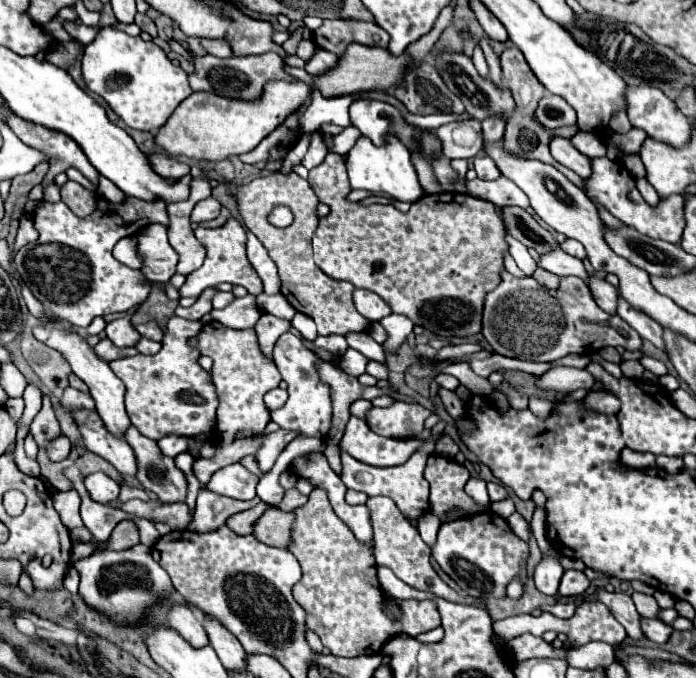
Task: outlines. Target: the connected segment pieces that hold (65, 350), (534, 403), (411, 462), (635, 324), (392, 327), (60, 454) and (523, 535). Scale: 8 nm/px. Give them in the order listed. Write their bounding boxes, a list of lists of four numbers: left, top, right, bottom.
[[34,321,130,439],[530,397,556,419],[340,421,446,521],[618,297,664,349],[380,313,414,355],[48,435,70,461],[506,513,532,541]]

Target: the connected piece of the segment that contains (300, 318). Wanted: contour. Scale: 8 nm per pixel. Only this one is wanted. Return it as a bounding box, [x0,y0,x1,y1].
[292,313,316,339]

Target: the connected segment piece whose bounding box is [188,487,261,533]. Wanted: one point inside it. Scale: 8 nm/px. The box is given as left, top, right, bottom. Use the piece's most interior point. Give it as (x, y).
(212, 510)

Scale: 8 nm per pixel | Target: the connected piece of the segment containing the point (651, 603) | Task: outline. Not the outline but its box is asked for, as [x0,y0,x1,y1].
[632,593,660,619]

